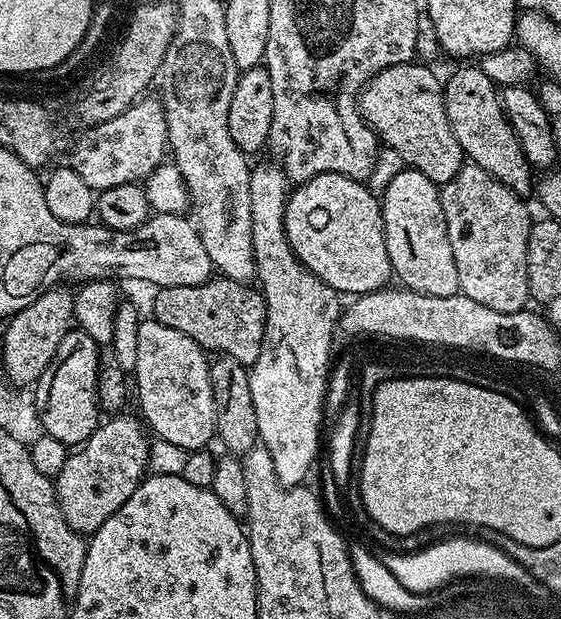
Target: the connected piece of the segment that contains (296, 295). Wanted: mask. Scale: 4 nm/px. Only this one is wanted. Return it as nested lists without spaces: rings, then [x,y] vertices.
[[[271,159],[254,162],[249,179],[249,203],[251,204],[251,234],[255,248],[255,277],[267,308],[261,355],[249,366],[249,391],[253,395],[253,407],[257,410],[259,441],[269,451],[277,479],[288,487],[303,485],[307,472],[319,453],[319,428],[325,422],[325,402],[329,370],[333,365],[331,340],[335,337],[335,325],[341,321],[340,294],[329,287],[316,273],[308,271],[295,257],[287,241],[283,213],[287,210],[289,182],[283,169]]]

